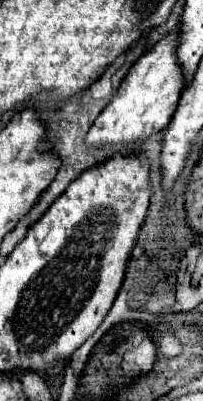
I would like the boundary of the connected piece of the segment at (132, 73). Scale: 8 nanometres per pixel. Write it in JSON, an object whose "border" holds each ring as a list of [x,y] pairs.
{"border":[[[180,24],[166,34],[162,40],[154,44],[148,52],[144,52],[128,70],[126,78],[118,86],[116,94],[108,102],[108,106],[102,110],[102,114],[96,118],[94,126],[90,128],[86,136],[88,146],[114,146],[114,144],[132,144],[140,142],[168,126],[172,120],[180,92],[184,88],[182,68],[176,58],[178,48],[178,32]]]}

